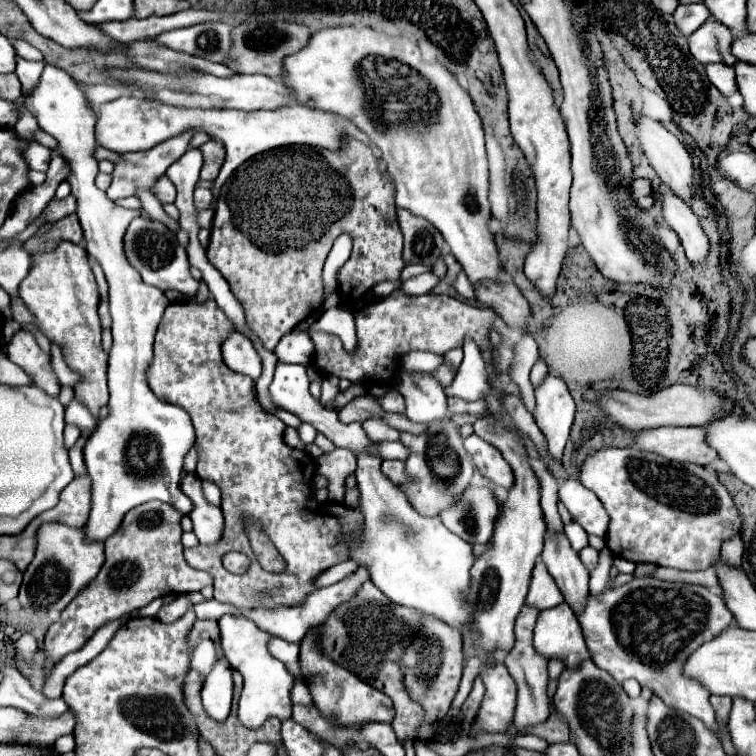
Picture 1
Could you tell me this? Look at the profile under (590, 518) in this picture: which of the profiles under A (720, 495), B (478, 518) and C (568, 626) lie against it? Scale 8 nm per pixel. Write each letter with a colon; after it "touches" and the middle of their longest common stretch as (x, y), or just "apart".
A: touches (600, 502)
B: apart
C: apart

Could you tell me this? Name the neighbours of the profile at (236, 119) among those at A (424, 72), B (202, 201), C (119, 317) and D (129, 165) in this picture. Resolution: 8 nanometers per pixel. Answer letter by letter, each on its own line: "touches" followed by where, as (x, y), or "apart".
A: touches (321, 110)
B: touches (211, 198)
C: touches (94, 128)
D: touches (159, 142)

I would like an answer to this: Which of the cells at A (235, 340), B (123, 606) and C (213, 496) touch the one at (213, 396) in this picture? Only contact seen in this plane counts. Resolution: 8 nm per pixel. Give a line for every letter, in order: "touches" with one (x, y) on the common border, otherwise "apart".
A: touches (228, 366)
B: touches (197, 568)
C: touches (216, 486)

